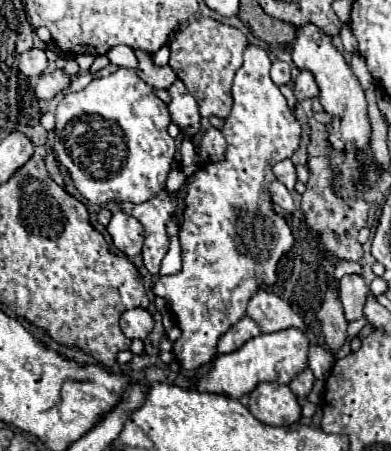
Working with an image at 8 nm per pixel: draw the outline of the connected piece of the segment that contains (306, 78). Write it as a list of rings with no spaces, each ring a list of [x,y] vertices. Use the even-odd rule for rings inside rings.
[[[300,71],[300,75],[294,79],[296,87],[294,87],[294,95],[298,99],[298,103],[302,99],[312,99],[318,95],[318,85],[314,81],[314,75],[310,71]]]

